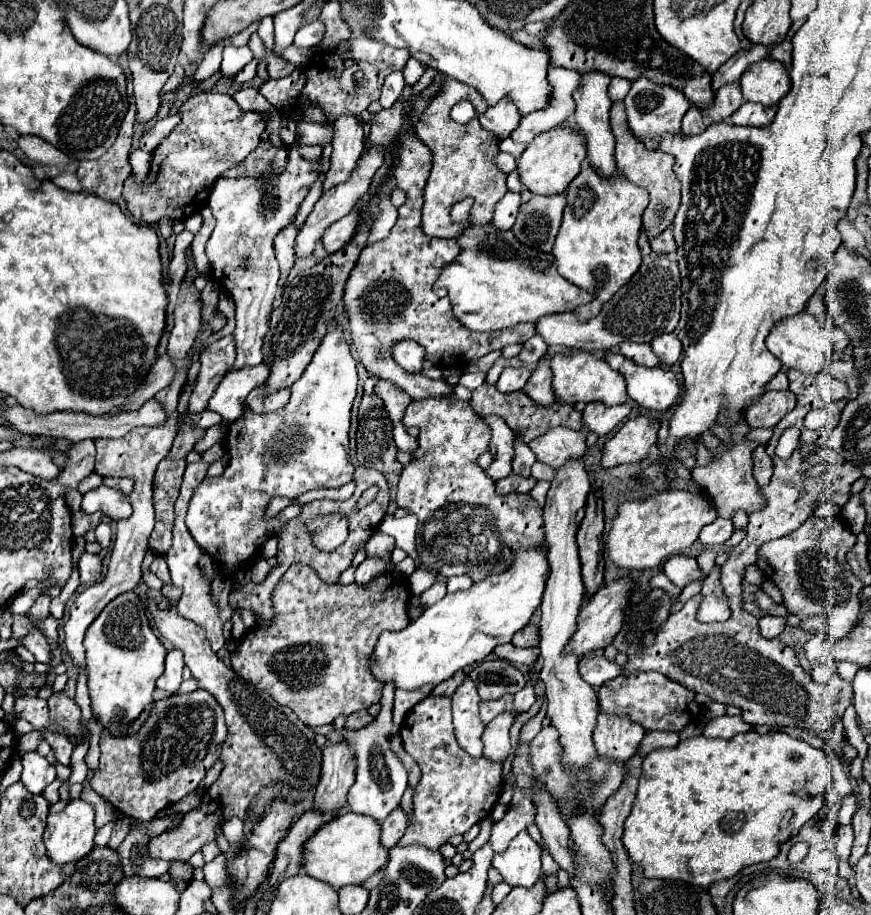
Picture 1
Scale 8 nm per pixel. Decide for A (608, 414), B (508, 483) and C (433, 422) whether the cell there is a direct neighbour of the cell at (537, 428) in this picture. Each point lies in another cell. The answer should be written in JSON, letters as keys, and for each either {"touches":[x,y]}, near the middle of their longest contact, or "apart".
{"A":{"touches":[581,419]},"B":"apart","C":{"touches":[474,411]}}

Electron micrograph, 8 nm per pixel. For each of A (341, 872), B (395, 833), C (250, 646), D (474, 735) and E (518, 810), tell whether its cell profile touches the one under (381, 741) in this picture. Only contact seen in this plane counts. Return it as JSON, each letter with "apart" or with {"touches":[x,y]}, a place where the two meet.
{"A":{"touches":[365,815]},"B":{"touches":[388,814]},"C":{"touches":[381,693]},"D":"apart","E":"apart"}

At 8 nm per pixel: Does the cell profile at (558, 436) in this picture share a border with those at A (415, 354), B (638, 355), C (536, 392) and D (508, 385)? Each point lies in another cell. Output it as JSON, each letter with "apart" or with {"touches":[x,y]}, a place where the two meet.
{"A":"apart","B":"apart","C":"apart","D":"apart"}

